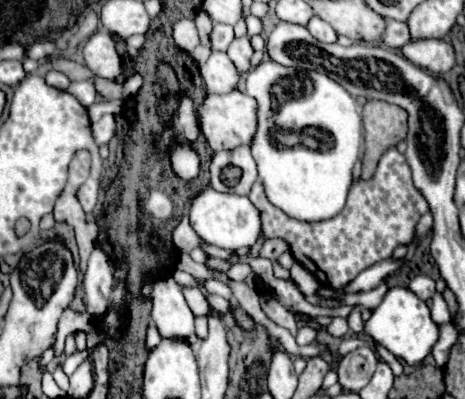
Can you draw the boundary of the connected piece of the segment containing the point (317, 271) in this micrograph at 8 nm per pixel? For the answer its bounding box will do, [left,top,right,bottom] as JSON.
[250,148,428,292]

